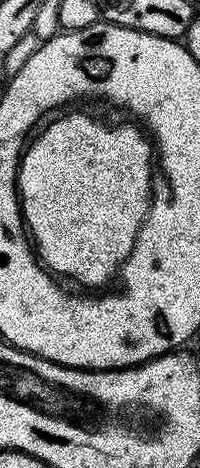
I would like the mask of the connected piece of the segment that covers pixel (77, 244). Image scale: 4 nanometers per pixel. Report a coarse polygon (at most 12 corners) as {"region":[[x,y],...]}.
{"region":[[70,108],[18,166],[42,265],[119,277],[152,209],[141,125]]}

